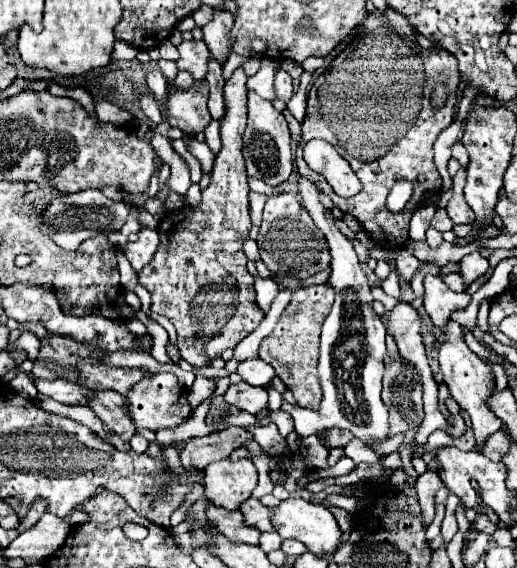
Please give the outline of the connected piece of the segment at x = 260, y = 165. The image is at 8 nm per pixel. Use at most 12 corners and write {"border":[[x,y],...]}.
{"border":[[249,92],[243,136],[247,174],[269,186],[293,172],[289,126]]}

